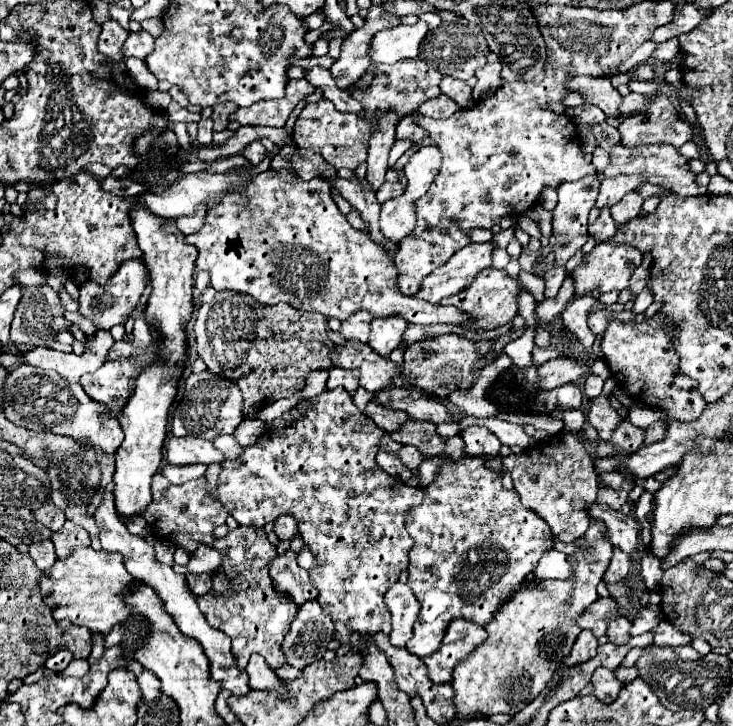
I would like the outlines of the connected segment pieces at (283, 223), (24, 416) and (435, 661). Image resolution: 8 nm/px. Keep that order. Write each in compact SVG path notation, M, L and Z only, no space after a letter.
M268 169L268 171L264 171L264 173L258 173L258 175L250 181L246 193L242 193L242 195L224 195L224 197L220 199L220 203L216 203L214 207L208 209L206 221L204 221L202 229L200 229L198 233L192 233L192 235L186 237L188 243L192 243L194 247L198 247L196 267L210 273L210 277L212 277L210 285L212 285L216 291L232 289L232 291L238 291L238 293L248 293L248 295L252 295L252 297L254 297L258 303L262 303L262 305L276 305L276 303L284 301L284 303L292 305L294 309L316 311L316 313L322 313L322 315L326 315L326 317L336 317L336 319L340 319L340 321L346 319L346 317L350 317L352 313L356 313L356 311L360 311L360 309L366 309L366 311L370 311L374 317L402 315L408 323L420 323L420 325L428 325L428 323L466 325L466 323L470 323L470 315L462 315L462 311L458 311L458 307L440 305L440 303L426 303L424 299L418 299L418 297L414 297L414 295L412 295L412 297L402 295L402 293L398 291L398 283L396 283L398 271L394 271L394 261L392 261L392 257L390 257L386 251L382 251L382 247L378 247L378 245L366 235L366 231L354 229L354 227L346 221L346 215L336 207L332 195L330 195L330 189L332 189L330 183L324 181L324 179L320 179L320 177L316 177L316 179L312 179L312 181L302 181L300 177L292 177L287 169L282 169L280 173L274 173L272 169Z
M20 365L6 377L6 395L2 397L4 415L22 427L28 427L32 431L50 431L56 435L68 435L74 439L86 439L90 445L100 447L103 453L98 460L102 472L101 482L105 491L114 489L113 474L115 471L116 449L120 447L124 433L118 421L110 419L110 423L100 423L102 405L92 401L84 391L80 383L68 383L64 377L60 377L56 371L46 371L32 365Z
M452 619L440 643L440 649L424 659L428 667L428 677L434 683L450 683L452 671L458 665L458 661L466 659L484 639L484 627L470 623L466 619Z

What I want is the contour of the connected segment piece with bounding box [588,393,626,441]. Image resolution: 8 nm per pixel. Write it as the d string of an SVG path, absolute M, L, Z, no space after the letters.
M602 393L594 399L590 399L588 405L588 423L596 427L598 435L602 441L610 441L610 435L614 433L614 429L626 421L626 417L622 417L612 405L610 405L610 395Z

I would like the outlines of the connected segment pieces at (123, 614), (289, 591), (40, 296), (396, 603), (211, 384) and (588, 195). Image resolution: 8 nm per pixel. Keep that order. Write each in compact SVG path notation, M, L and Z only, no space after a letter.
M76 547L72 555L58 559L48 571L42 573L40 591L56 621L70 619L80 627L108 635L114 625L132 617L130 605L126 605L124 599L136 591L136 579L126 571L122 555L94 551L92 547Z
M286 551L286 555L278 555L270 563L270 577L276 591L286 593L296 605L316 599L318 595L316 587L310 583L310 573L296 563L296 555L292 551Z
M48 285L26 287L22 291L20 305L14 313L14 321L12 321L12 329L10 329L10 343L12 345L52 345L60 331L72 333L72 325L64 319L64 313L66 313L66 309L60 301L60 295L52 287L48 287Z
M400 581L388 589L384 601L392 613L390 643L396 647L404 647L406 641L412 637L412 625L418 619L420 603L416 595L410 591L410 587Z
M204 369L202 373L196 373L196 375L192 373L184 381L184 397L178 401L172 415L172 435L214 439L224 433L234 433L236 425L244 419L242 407L244 407L244 399L238 383L210 369Z
M586 175L578 181L562 183L558 187L558 205L554 209L554 237L556 237L556 265L564 265L588 239L588 213L596 205L600 181L596 175Z

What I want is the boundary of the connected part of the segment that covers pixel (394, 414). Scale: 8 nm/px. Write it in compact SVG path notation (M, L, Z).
M368 403L366 407L366 415L384 431L392 433L398 431L398 427L402 427L402 423L406 423L408 415L404 411L384 411L382 407L378 407L376 403Z

